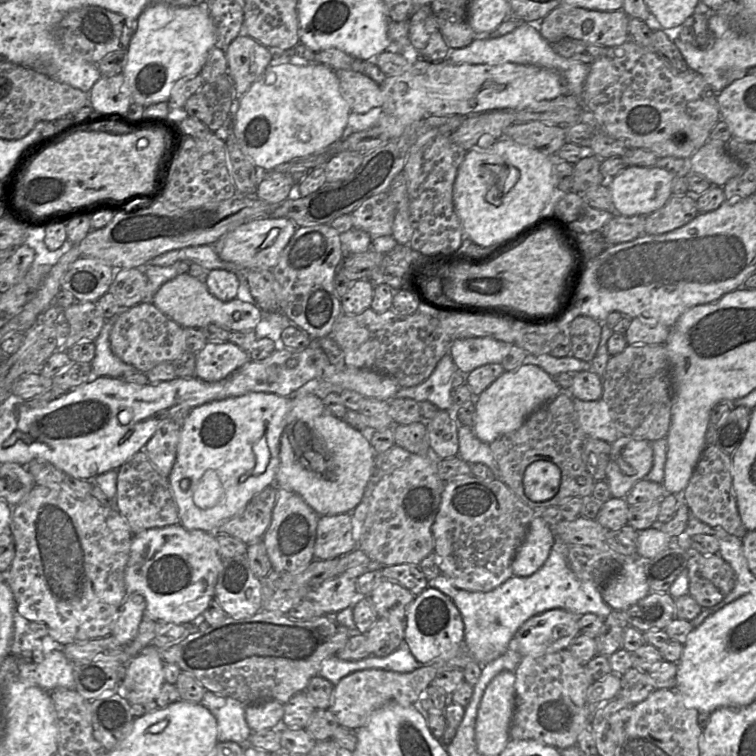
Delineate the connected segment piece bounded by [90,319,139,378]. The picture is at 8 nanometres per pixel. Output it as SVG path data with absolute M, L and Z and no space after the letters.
M112 320L106 321L99 336L94 341L95 356L90 364L93 376L120 378L123 375L139 372L135 367L123 362L112 352L109 342Z

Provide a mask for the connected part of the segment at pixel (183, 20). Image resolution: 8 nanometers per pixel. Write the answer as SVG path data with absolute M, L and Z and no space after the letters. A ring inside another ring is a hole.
M166 3L147 6L126 49L123 69L132 102L147 107L168 101L176 82L200 74L209 50L216 45L216 26L205 3L175 7Z

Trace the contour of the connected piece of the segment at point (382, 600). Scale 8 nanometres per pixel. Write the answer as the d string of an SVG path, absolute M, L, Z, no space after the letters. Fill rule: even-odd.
M384 579L373 590L369 599L375 607L378 618L397 618L405 621L408 607L415 596L397 582Z

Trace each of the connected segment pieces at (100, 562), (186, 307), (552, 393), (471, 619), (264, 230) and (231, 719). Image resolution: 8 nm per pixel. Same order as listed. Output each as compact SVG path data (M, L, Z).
M35 485L29 494L16 506L13 507L8 533L15 543L15 556L8 568L5 579L10 587L15 604L16 613L29 622L43 622L47 625L49 636L62 645L76 642L87 642L112 635L114 623L119 609L126 598L125 570L130 556L130 547L133 533L126 519L115 507L104 507L94 497L77 498L62 486L39 486Z
M188 273L179 274L164 283L154 294L151 303L183 328L203 329L214 324L230 332L242 332L255 330L262 319L262 310L256 303L244 302L238 298L223 302L208 291L204 281Z
M523 364L514 371L505 371L476 397L472 430L479 440L489 445L500 436L518 430L534 411L561 392L554 378L536 365Z
M555 540L544 565L528 577L512 576L489 592L470 592L457 588L441 574L429 581L429 587L440 590L454 602L464 622L464 645L475 662L485 666L509 649L509 644L520 626L531 617L548 610L563 609L578 616L587 613L605 619L612 609L602 598L599 586L579 580L568 565L568 545Z
M258 218L236 227L212 246L221 260L237 268L272 270L296 228L295 223L288 218Z
M205 692L201 704L216 718L219 742L236 742L247 745L251 736L245 719L245 705L238 700Z

